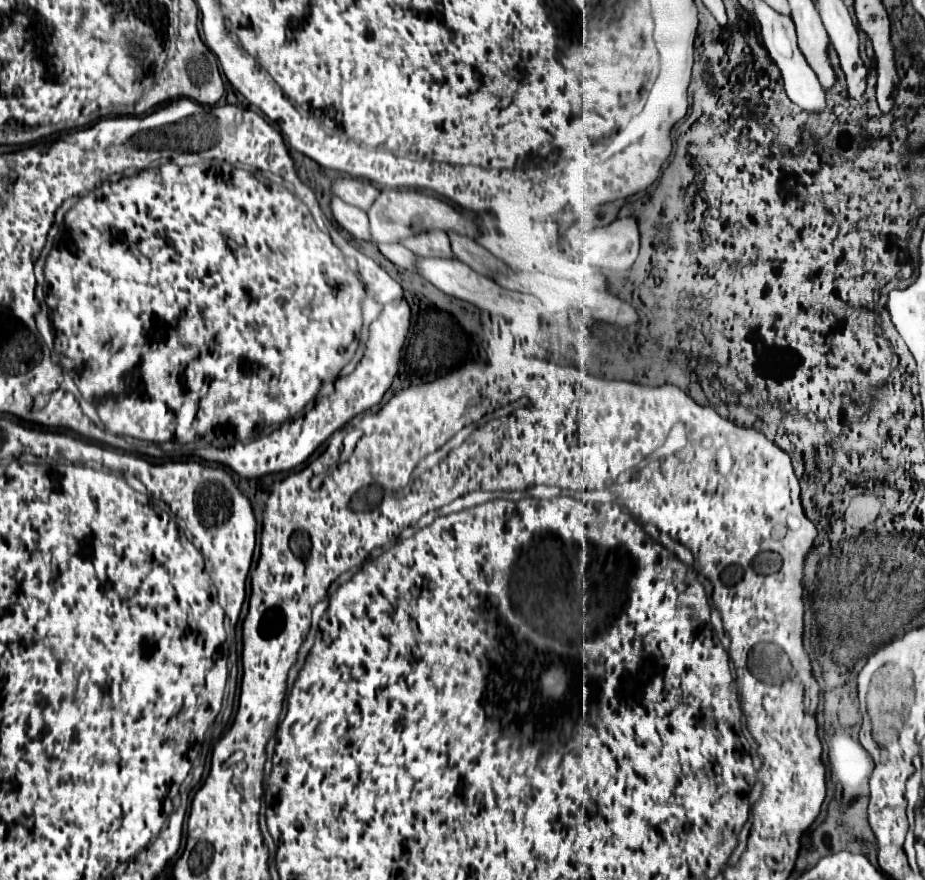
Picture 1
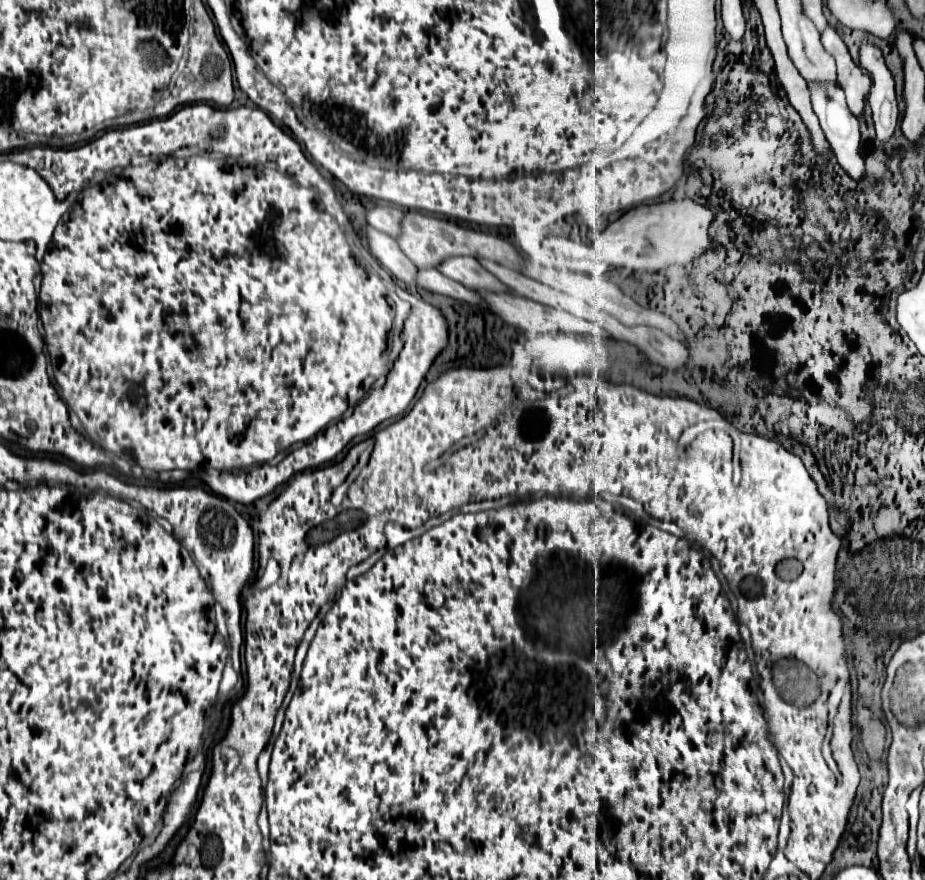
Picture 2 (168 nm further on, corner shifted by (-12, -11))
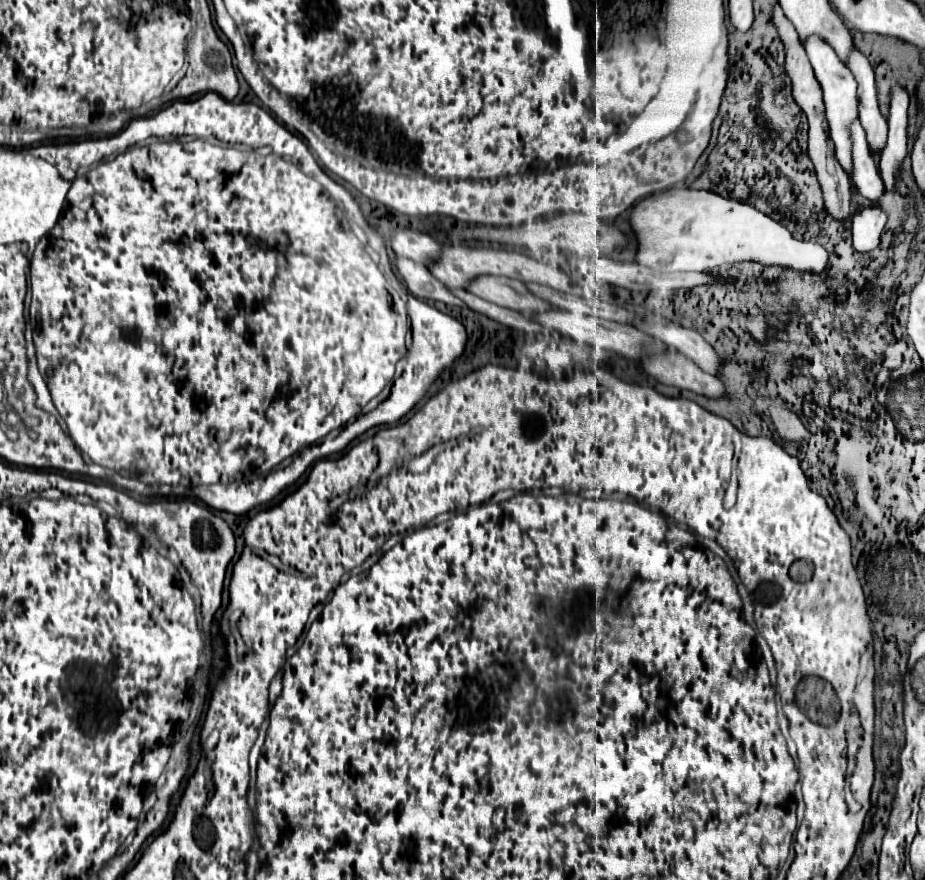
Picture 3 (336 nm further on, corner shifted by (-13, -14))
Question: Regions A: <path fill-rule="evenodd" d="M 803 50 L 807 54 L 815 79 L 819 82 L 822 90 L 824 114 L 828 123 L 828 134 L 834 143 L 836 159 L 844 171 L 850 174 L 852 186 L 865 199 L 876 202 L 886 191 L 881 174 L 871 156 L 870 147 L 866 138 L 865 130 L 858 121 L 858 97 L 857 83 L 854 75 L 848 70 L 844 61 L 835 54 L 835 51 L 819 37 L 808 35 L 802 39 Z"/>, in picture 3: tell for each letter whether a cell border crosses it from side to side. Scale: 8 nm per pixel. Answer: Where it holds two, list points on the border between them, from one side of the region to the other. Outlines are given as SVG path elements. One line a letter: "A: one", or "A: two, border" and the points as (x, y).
A: two, border (857, 120), (855, 119), (847, 127), (850, 141), (850, 173)

